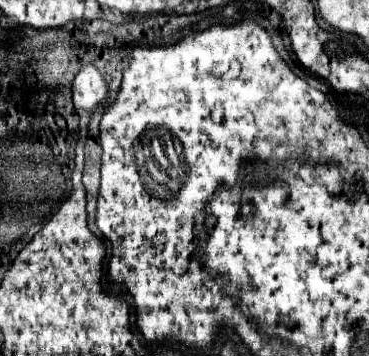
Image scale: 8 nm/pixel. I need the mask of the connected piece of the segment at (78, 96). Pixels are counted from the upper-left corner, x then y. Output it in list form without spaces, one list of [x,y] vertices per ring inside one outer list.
[[[85,65],[73,81],[73,103],[81,117],[81,125],[89,125],[89,119],[97,105],[105,101],[109,85],[95,65]]]

